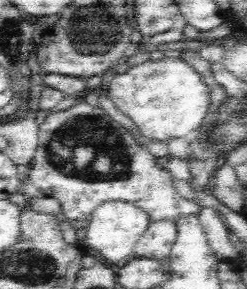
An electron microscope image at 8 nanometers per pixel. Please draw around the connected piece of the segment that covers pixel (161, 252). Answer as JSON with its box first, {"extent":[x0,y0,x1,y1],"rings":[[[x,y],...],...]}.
{"extent":[134,221,177,261],"rings":[[[150,221],[148,229],[135,243],[134,257],[160,261],[168,257],[177,234],[176,221]]]}

